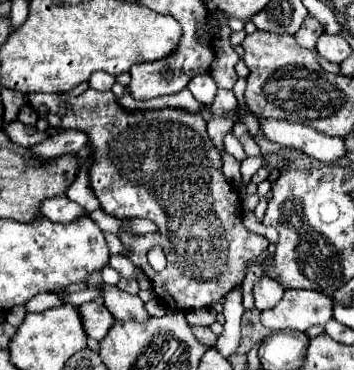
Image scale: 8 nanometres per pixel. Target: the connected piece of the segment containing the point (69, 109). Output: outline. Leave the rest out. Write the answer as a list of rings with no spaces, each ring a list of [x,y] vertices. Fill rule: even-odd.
[[[87,89],[79,97],[65,97],[61,93],[33,93],[27,95],[29,105],[35,107],[41,119],[47,119],[49,127],[55,129],[77,129],[89,137],[93,163],[89,167],[89,185],[99,199],[105,213],[121,221],[133,217],[155,221],[159,233],[149,235],[147,243],[137,243],[137,235],[123,227],[119,239],[125,247],[125,257],[153,281],[153,291],[157,299],[171,309],[201,309],[213,307],[231,289],[239,287],[245,277],[245,265],[253,257],[267,249],[269,241],[261,235],[251,233],[243,225],[241,197],[235,187],[231,187],[221,171],[221,153],[207,135],[207,121],[201,113],[191,113],[187,109],[159,109],[159,111],[129,111],[117,103],[113,91],[101,93]],[[159,245],[167,257],[167,267],[157,273],[147,263],[147,251]]]

